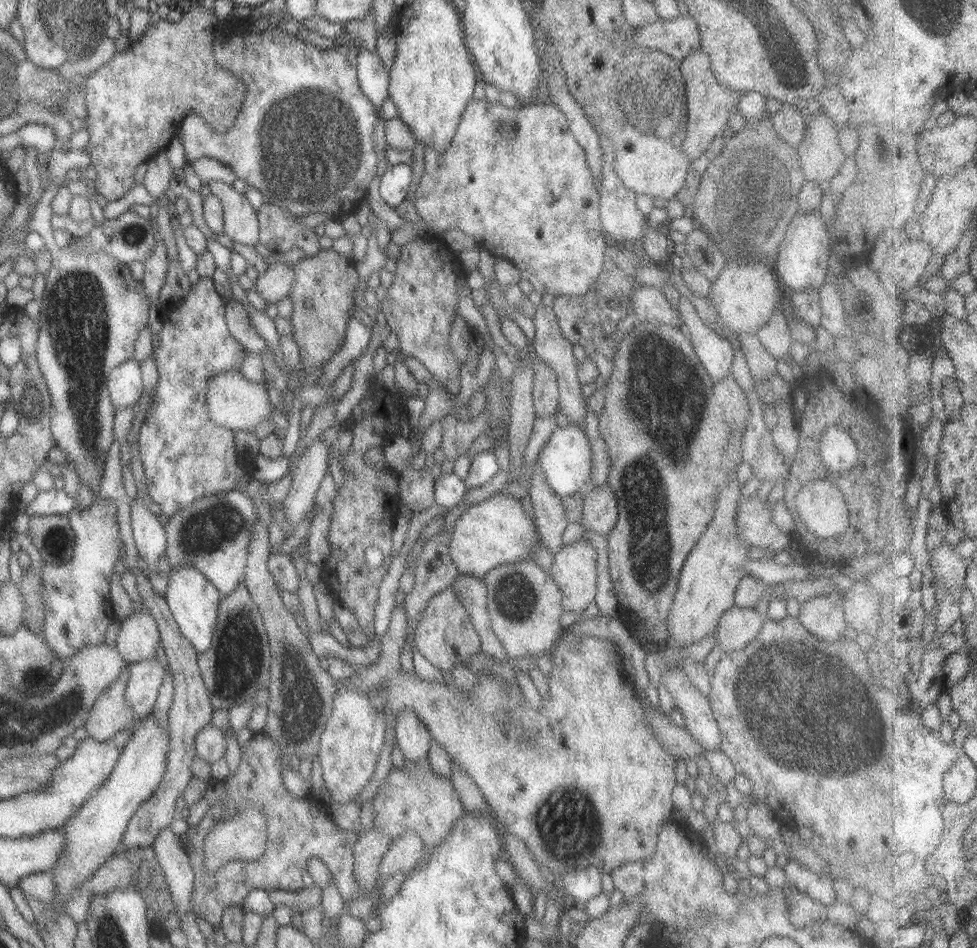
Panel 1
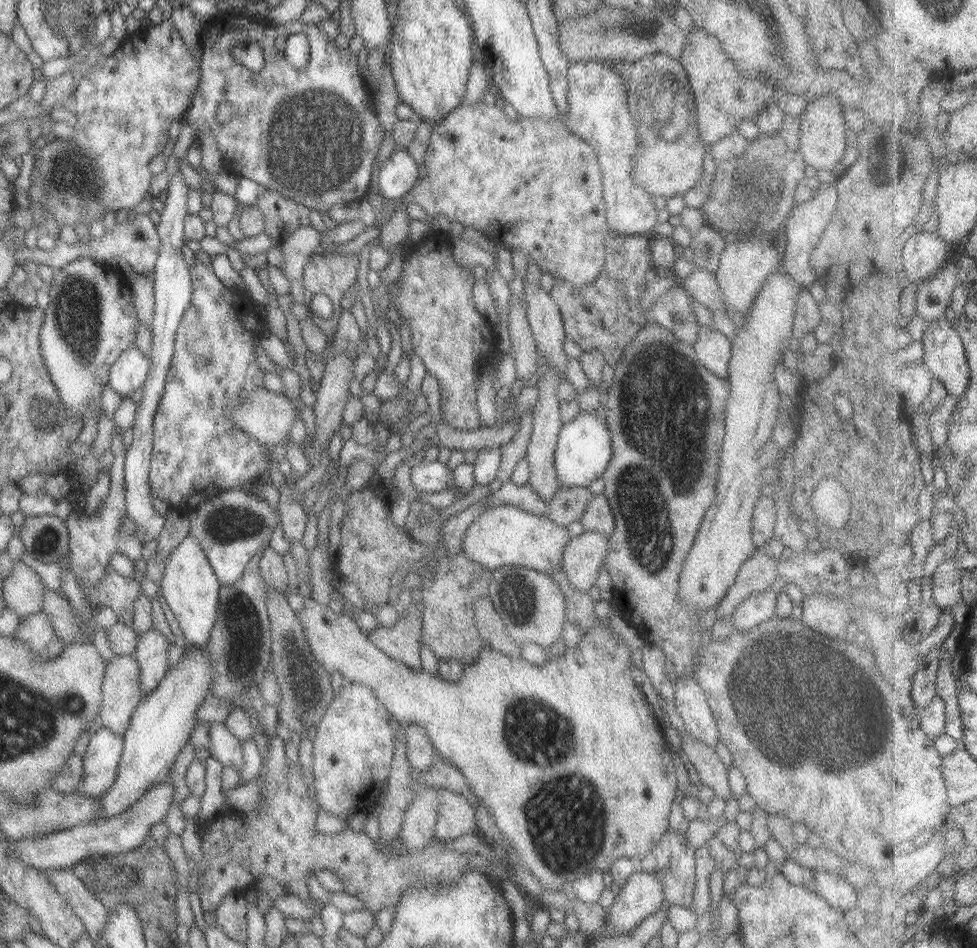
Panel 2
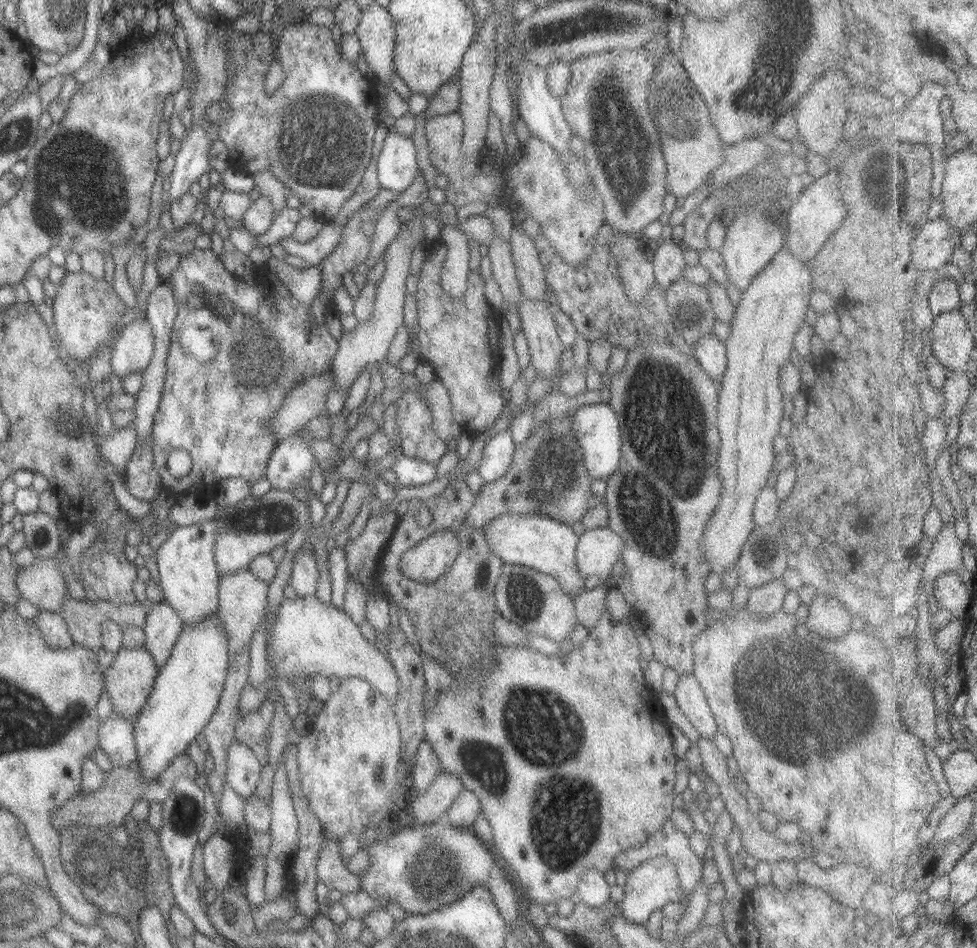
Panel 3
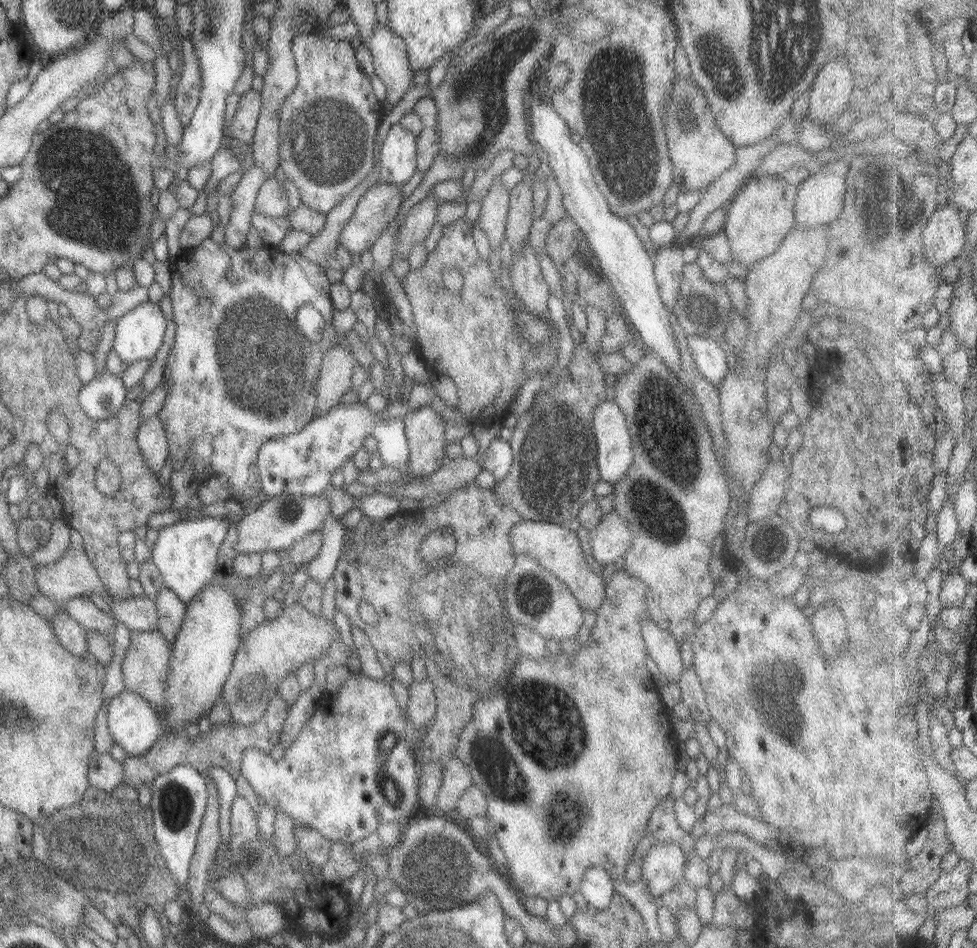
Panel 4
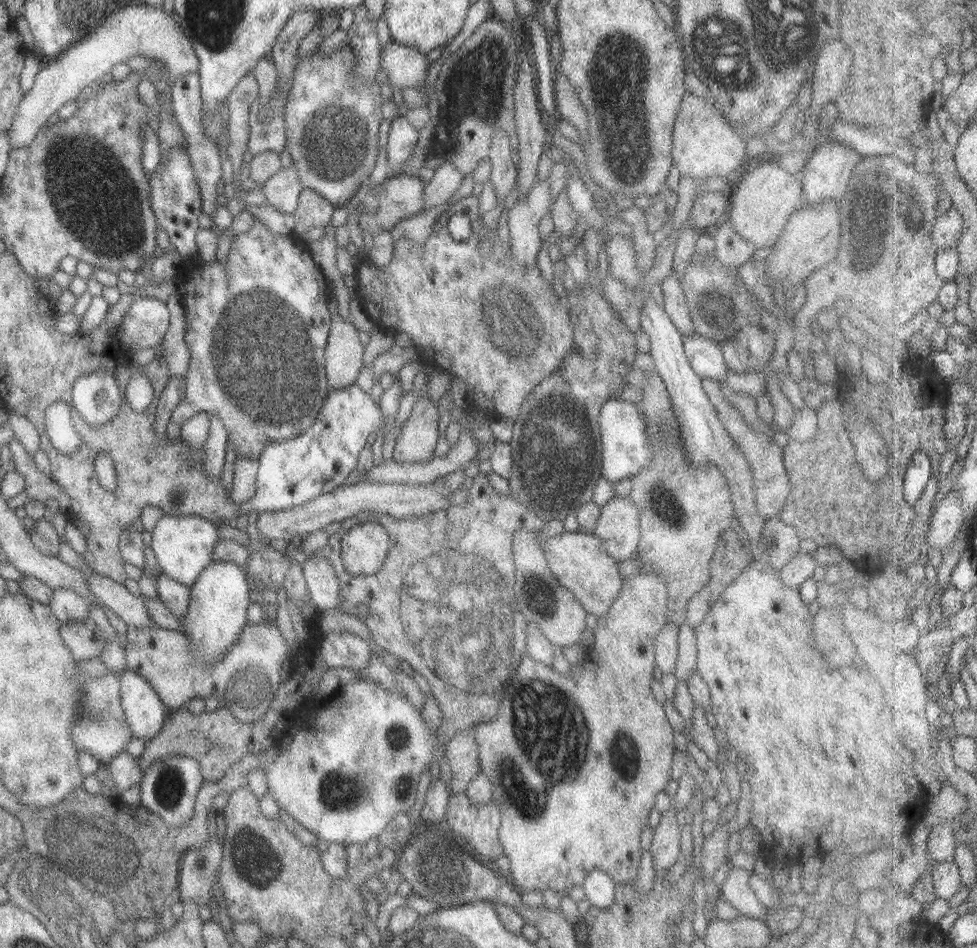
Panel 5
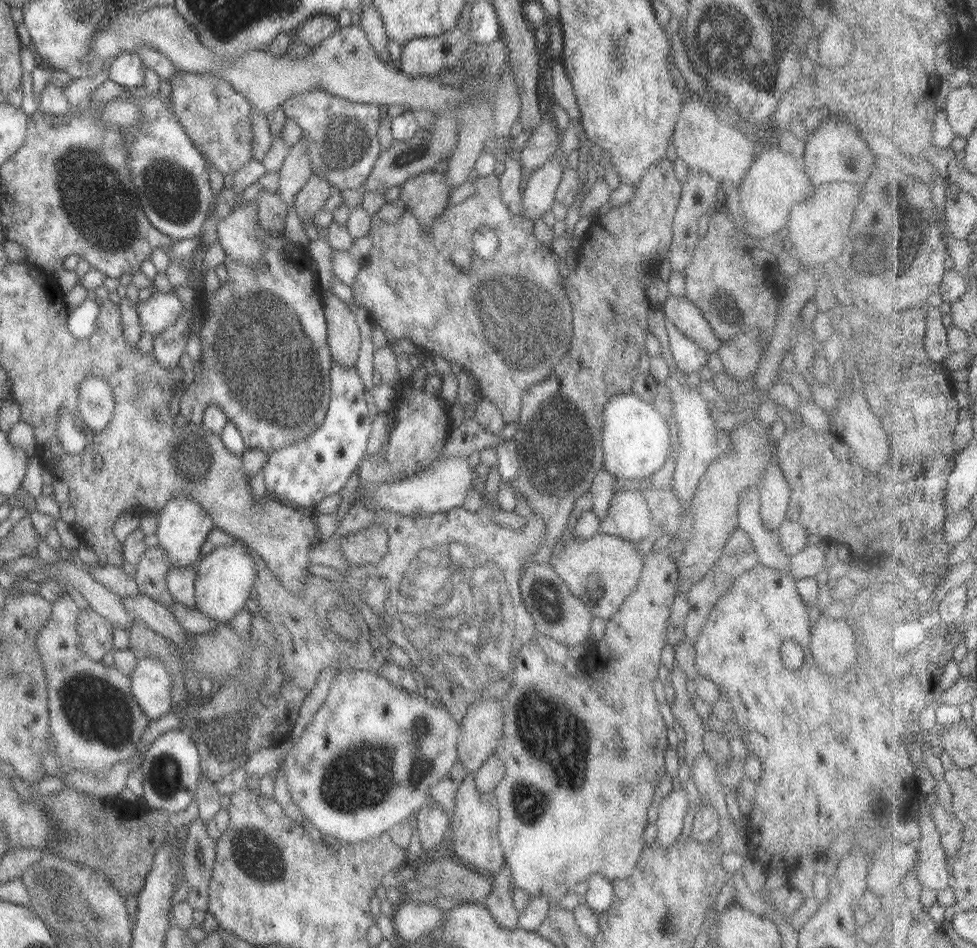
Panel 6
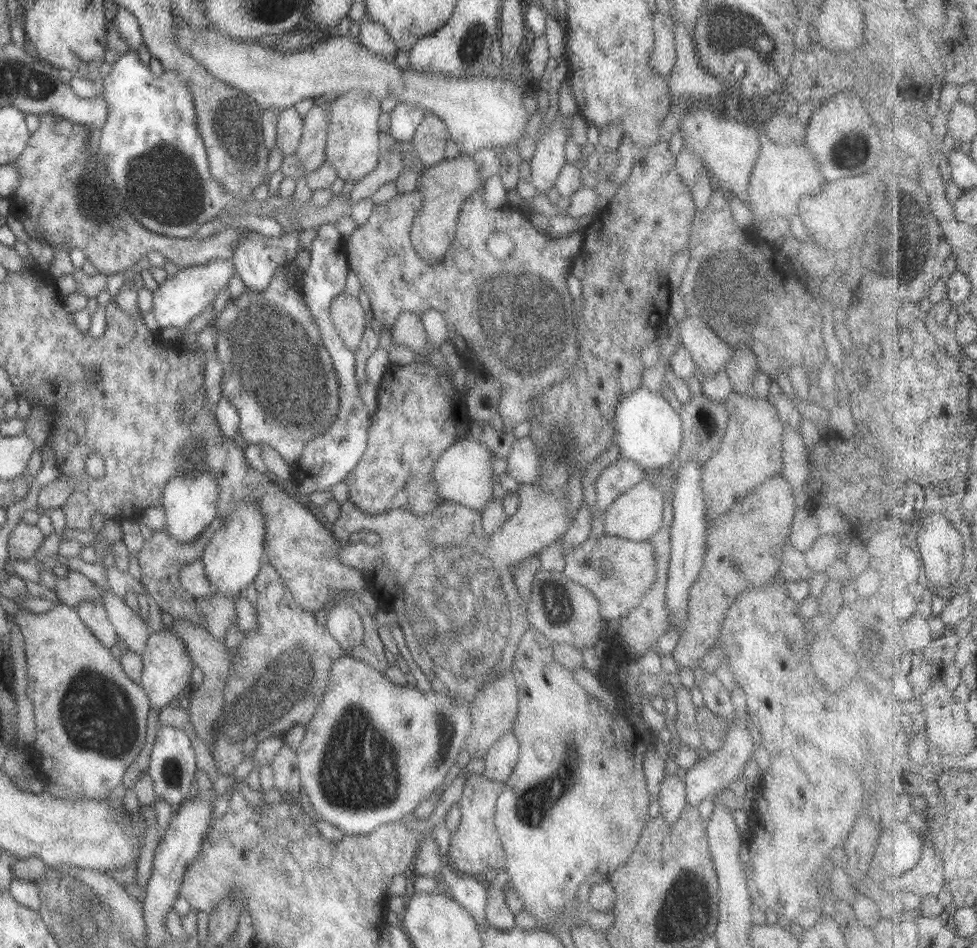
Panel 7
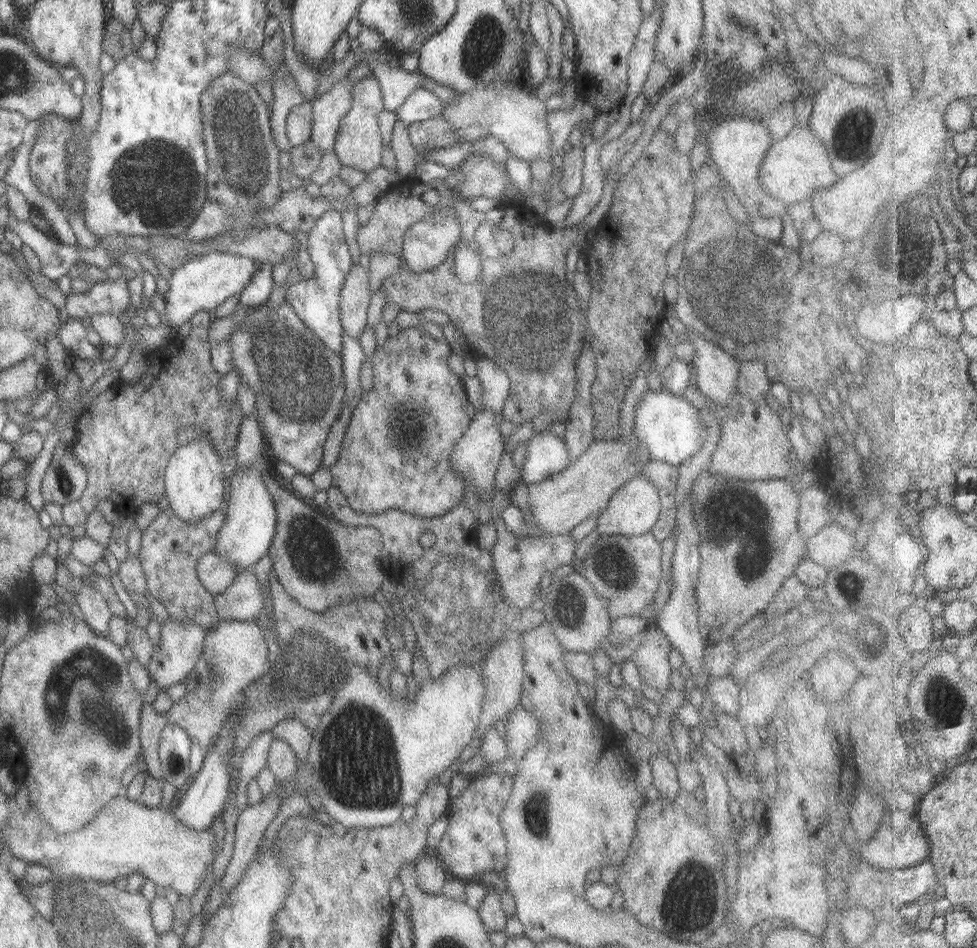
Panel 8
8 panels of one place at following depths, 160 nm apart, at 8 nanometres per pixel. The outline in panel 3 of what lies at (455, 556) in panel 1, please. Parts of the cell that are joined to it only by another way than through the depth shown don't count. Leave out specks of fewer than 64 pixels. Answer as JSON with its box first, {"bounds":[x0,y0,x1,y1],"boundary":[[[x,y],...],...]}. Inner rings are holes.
{"bounds":[482,514,584,596],"boundary":[[[507,514],[496,516],[486,525],[483,525],[482,533],[490,553],[496,556],[503,565],[517,565],[530,568],[535,572],[550,576],[557,581],[559,588],[562,588],[562,591],[570,596],[573,596],[577,591],[584,590],[583,578],[576,571],[574,561],[574,548],[576,547],[578,536],[573,533],[570,525],[563,524],[548,516]]]}

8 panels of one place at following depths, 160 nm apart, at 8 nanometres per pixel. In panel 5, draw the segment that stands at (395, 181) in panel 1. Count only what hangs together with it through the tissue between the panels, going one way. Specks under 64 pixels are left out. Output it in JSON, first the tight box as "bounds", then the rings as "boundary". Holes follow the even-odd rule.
{"bounds":[385,116,418,176],"boundary":[[[403,116],[392,119],[385,148],[388,176],[404,174],[404,164],[411,158],[417,139],[418,131]]]}

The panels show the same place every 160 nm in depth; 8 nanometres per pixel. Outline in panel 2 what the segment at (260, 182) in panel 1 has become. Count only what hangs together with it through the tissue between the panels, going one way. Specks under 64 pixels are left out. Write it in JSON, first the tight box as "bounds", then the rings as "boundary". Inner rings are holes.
{"bounds":[185,13,386,214],"boundary":[[[223,13],[219,14],[219,16],[215,14],[215,18],[217,18],[217,22],[215,22],[215,28],[217,28],[217,30],[215,30],[215,40],[213,40],[213,46],[211,46],[211,28],[213,28],[213,20],[202,24],[201,30],[198,32],[201,47],[201,54],[199,58],[199,84],[195,94],[191,97],[190,106],[186,110],[185,114],[186,122],[188,122],[188,125],[193,129],[195,138],[200,136],[200,132],[212,132],[214,145],[220,152],[222,160],[230,172],[240,178],[248,178],[249,180],[256,182],[261,189],[278,192],[285,198],[289,198],[295,201],[298,205],[303,206],[305,209],[311,208],[312,211],[316,211],[321,214],[322,212],[327,212],[327,210],[331,209],[335,205],[359,203],[359,201],[365,198],[370,191],[371,185],[369,184],[369,180],[371,180],[371,166],[373,166],[374,157],[377,154],[379,143],[383,140],[386,132],[381,128],[381,125],[375,118],[375,113],[373,111],[373,96],[360,75],[360,69],[357,68],[356,53],[352,53],[348,48],[339,50],[333,42],[327,41],[325,36],[321,34],[321,31],[318,31],[317,27],[315,27],[315,25],[311,22],[302,24],[302,22],[298,20],[279,25],[278,27],[270,26],[265,28],[258,22],[249,22],[246,18],[241,18],[241,16],[231,16],[231,18],[229,18],[229,14]],[[283,34],[286,37],[290,34],[302,34],[305,38],[307,38],[309,47],[308,59],[305,66],[302,66],[300,69],[289,66],[287,62],[285,62],[284,53],[281,53],[277,50],[277,47],[275,47],[275,38]],[[247,41],[255,42],[255,44],[257,44],[257,46],[259,46],[262,50],[264,65],[258,72],[249,71],[249,69],[241,65],[239,61],[236,61],[231,54],[231,48],[233,48],[233,46],[242,47],[247,43]],[[222,102],[226,102],[226,104],[230,106],[231,114],[224,123],[218,123],[213,120],[213,113],[216,106],[218,106],[218,104],[222,104]]]}

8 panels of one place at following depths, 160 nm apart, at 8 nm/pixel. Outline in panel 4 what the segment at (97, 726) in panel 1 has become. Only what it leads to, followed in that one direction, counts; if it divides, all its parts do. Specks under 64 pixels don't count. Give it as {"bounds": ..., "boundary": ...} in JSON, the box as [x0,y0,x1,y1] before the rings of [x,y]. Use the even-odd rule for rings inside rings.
{"bounds":[121,631,171,714],"boundary":[[[130,631],[130,644],[127,647],[123,660],[121,660],[121,676],[123,676],[124,690],[129,690],[139,695],[147,705],[160,714],[165,708],[165,675],[167,674],[168,660],[171,654],[170,646],[163,640],[160,632],[151,631]]]}

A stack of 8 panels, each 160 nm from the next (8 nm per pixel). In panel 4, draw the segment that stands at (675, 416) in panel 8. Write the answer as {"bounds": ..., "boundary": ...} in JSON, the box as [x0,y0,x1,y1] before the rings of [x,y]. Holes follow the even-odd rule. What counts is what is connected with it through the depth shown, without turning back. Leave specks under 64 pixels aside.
{"bounds":[592,401,631,482],"boundary":[[[601,401],[592,412],[594,461],[603,482],[619,480],[631,462],[631,443],[625,419],[613,401]]]}

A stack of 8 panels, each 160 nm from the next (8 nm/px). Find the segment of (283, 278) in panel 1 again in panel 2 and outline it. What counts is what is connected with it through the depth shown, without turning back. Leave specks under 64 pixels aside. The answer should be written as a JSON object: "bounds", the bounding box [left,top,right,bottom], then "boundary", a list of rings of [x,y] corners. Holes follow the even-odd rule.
{"bounds":[279,223,320,283],"boundary":[[[308,223],[299,226],[287,235],[280,244],[281,264],[279,270],[288,283],[301,281],[302,271],[307,260],[317,250],[320,233]]]}

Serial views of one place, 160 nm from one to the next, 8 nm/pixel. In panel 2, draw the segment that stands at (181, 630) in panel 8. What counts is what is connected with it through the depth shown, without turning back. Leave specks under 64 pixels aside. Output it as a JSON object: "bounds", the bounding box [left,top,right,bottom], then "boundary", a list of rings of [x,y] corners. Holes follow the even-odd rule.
{"bounds":[76,727,122,798],"boundary":[[[100,727],[89,742],[85,754],[81,756],[81,778],[76,786],[76,794],[84,798],[98,798],[111,786],[117,774],[122,752],[122,736]]]}

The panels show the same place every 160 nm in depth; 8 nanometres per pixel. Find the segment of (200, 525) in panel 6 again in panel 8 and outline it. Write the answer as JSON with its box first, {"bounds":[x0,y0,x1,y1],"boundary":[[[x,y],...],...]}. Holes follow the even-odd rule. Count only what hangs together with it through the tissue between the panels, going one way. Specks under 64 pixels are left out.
{"bounds":[162,438,223,522],"boundary":[[[194,438],[177,447],[164,468],[162,485],[171,512],[183,522],[199,522],[219,508],[223,500],[223,462],[204,438]]]}

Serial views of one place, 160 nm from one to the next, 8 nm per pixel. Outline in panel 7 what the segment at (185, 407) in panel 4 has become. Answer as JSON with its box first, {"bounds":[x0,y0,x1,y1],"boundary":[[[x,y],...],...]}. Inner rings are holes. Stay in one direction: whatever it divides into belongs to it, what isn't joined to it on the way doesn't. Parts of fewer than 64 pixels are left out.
{"bounds":[211,265,338,464],"boundary":[[[282,265],[277,266],[277,270],[275,270],[271,282],[269,282],[267,288],[265,288],[263,292],[249,292],[249,290],[244,290],[239,296],[228,299],[227,304],[223,306],[223,309],[219,311],[211,321],[215,341],[213,352],[215,352],[217,361],[219,361],[219,367],[221,367],[220,394],[222,394],[223,398],[226,398],[227,402],[237,411],[238,432],[240,432],[241,438],[243,438],[243,444],[270,446],[279,456],[282,456],[285,462],[293,464],[295,460],[299,458],[303,445],[312,438],[319,436],[320,432],[325,431],[335,418],[338,407],[338,384],[329,356],[322,346],[316,322],[312,319],[310,312],[307,310],[299,289],[294,286],[289,286],[289,284],[285,282],[285,274],[283,274],[281,268]]]}

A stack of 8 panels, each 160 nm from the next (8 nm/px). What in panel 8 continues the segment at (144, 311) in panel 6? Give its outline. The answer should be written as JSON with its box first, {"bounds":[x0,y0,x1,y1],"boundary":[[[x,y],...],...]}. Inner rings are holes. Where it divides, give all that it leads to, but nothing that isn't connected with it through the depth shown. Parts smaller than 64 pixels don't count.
{"bounds":[164,252,257,326],"boundary":[[[211,252],[205,255],[187,259],[179,268],[171,271],[167,280],[167,293],[164,299],[164,319],[168,326],[181,326],[199,311],[211,311],[227,298],[239,294],[249,282],[257,262],[241,256],[226,253]]]}

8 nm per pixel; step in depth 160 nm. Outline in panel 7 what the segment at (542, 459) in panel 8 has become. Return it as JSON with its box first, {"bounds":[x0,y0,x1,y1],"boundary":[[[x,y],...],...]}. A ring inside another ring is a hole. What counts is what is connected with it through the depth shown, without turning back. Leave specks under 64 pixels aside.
{"bounds":[505,438,538,485],"boundary":[[[530,438],[515,439],[511,443],[505,460],[505,474],[519,485],[533,484],[538,474],[538,456]]]}

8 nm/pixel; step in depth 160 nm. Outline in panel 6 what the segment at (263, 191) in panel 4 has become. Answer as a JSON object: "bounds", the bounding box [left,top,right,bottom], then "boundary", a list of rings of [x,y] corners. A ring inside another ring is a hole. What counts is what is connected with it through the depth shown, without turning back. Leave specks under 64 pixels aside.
{"bounds":[276,137,312,207],"boundary":[[[303,137],[287,149],[283,162],[278,170],[278,187],[276,195],[281,199],[285,207],[291,206],[297,191],[312,175]]]}

